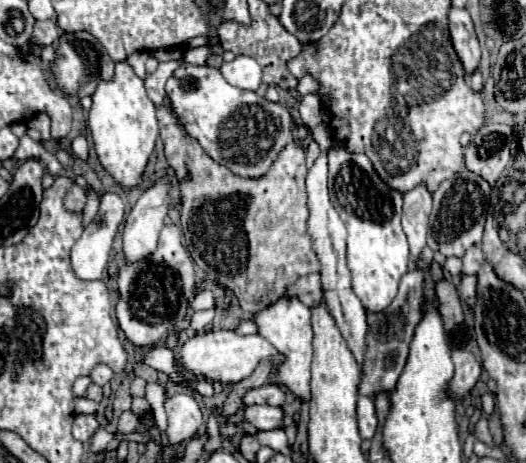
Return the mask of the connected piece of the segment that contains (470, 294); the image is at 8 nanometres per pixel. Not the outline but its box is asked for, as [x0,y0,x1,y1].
[459,275,475,307]

